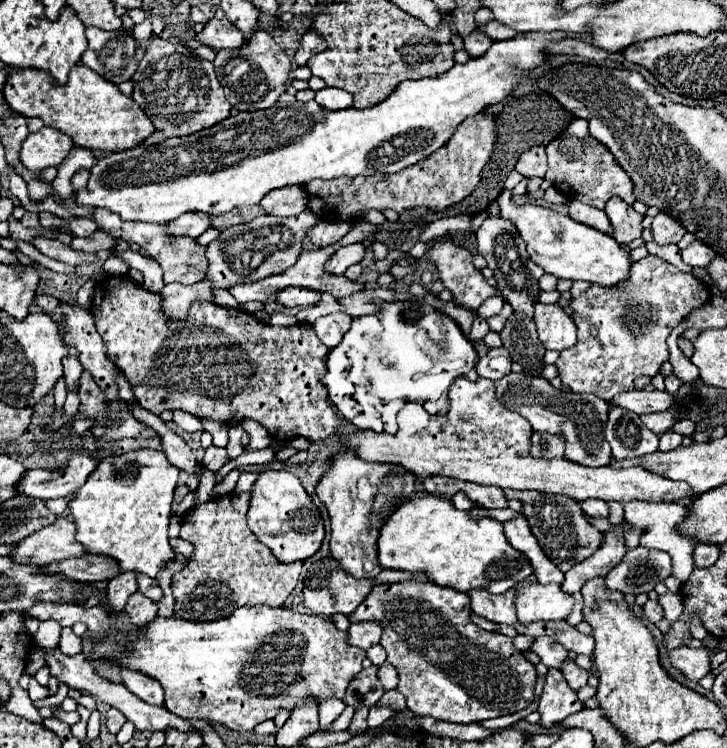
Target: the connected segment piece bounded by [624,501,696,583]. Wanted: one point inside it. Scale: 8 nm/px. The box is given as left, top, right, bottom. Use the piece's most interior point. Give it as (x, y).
(659, 522)

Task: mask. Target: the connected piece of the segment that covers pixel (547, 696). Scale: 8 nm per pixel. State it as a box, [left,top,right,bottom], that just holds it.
[538,669,584,727]

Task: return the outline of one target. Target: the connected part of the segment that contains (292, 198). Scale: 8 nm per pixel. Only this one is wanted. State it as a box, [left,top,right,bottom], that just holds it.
[262,187,306,217]

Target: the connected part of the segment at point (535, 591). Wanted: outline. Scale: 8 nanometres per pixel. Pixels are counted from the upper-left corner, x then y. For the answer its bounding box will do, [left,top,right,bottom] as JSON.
[516,583,572,623]

